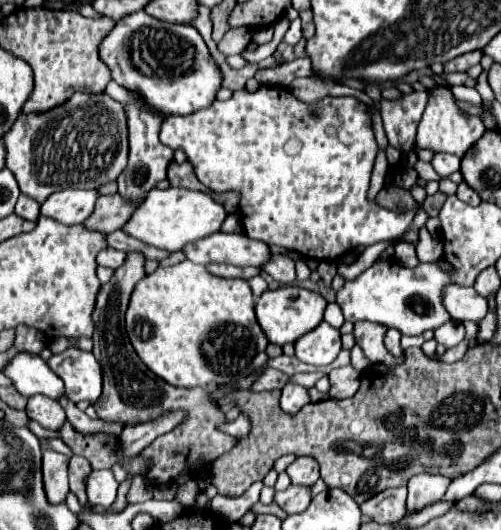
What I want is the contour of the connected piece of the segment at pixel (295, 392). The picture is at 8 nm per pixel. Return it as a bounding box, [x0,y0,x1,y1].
[280,382,310,414]

